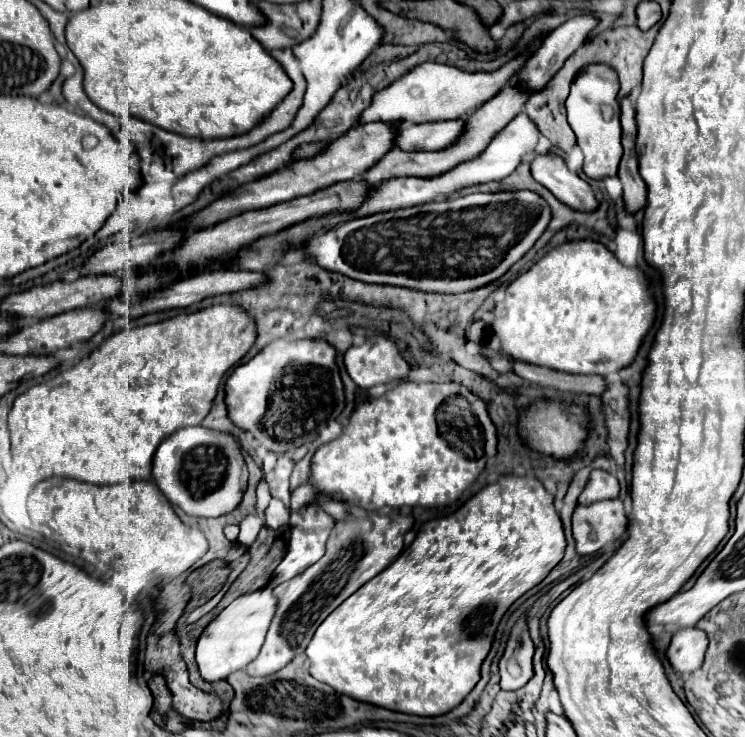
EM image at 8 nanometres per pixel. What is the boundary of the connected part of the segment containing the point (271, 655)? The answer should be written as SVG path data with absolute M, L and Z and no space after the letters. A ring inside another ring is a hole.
M348 506L348 512L350 516L346 520L336 520L326 554L302 574L274 588L278 610L258 658L244 668L250 676L268 676L304 652L322 620L402 552L404 534L414 524L412 514L394 514L394 518L390 518L380 512L366 512L358 506Z

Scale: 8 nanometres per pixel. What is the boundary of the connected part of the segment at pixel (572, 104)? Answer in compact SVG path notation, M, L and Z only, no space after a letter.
M590 64L586 66L576 80L572 82L570 96L566 100L568 122L576 134L576 142L584 152L584 172L590 178L616 176L618 164L622 158L620 144L620 102L618 102L618 74L608 64Z

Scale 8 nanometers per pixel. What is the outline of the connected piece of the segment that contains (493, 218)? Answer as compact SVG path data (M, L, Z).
M496 192L468 194L422 206L380 212L338 224L306 242L304 250L322 268L332 268L348 278L370 284L396 284L404 288L422 288L424 292L466 292L498 280L514 262L518 262L540 238L548 226L550 212L544 202L534 202L534 192Z

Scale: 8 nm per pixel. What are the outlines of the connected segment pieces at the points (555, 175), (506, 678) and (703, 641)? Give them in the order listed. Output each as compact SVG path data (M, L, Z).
M536 154L530 162L530 170L536 182L546 186L558 200L564 200L570 208L596 208L596 196L588 182L584 182L576 172L568 170L560 156Z
M522 616L512 628L506 652L500 660L500 676L502 676L500 688L502 690L512 692L528 684L528 680L534 676L532 654L534 654L534 644L528 634L526 616Z
M684 628L672 636L666 658L678 674L690 674L704 662L708 638L698 628Z

